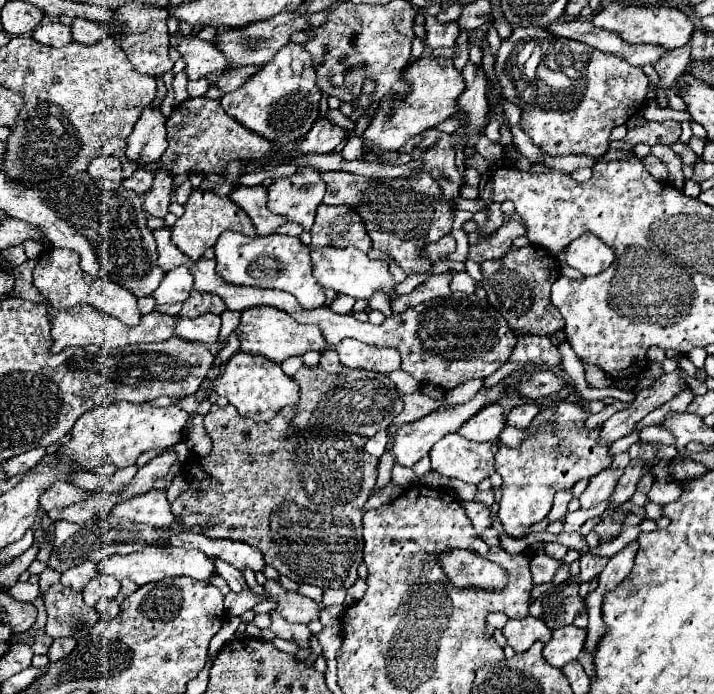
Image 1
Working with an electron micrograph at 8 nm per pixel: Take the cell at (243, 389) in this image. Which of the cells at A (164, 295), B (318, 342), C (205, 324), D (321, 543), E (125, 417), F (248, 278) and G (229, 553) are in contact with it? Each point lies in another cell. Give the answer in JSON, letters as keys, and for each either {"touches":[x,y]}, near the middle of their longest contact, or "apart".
{"A":"apart","B":{"touches":[260,355]},"C":"apart","D":{"touches":[257,421]},"E":"apart","F":"apart","G":"apart"}

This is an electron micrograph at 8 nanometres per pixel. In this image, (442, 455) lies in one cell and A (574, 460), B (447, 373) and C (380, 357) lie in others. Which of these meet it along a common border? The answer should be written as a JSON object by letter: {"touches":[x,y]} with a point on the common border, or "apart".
{"A":{"touches":[494,463]},"B":"apart","C":"apart"}

